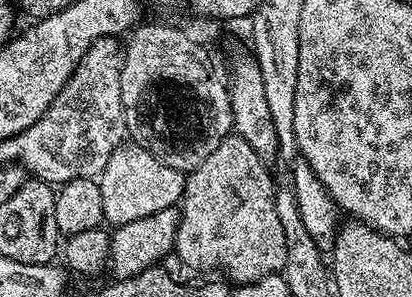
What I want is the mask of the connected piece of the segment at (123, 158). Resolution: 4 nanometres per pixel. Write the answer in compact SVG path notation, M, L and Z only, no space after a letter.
M134 142L119 144L97 179L103 199L103 218L111 226L149 218L149 214L157 214L157 210L176 207L183 199L184 173L166 168L149 150Z

